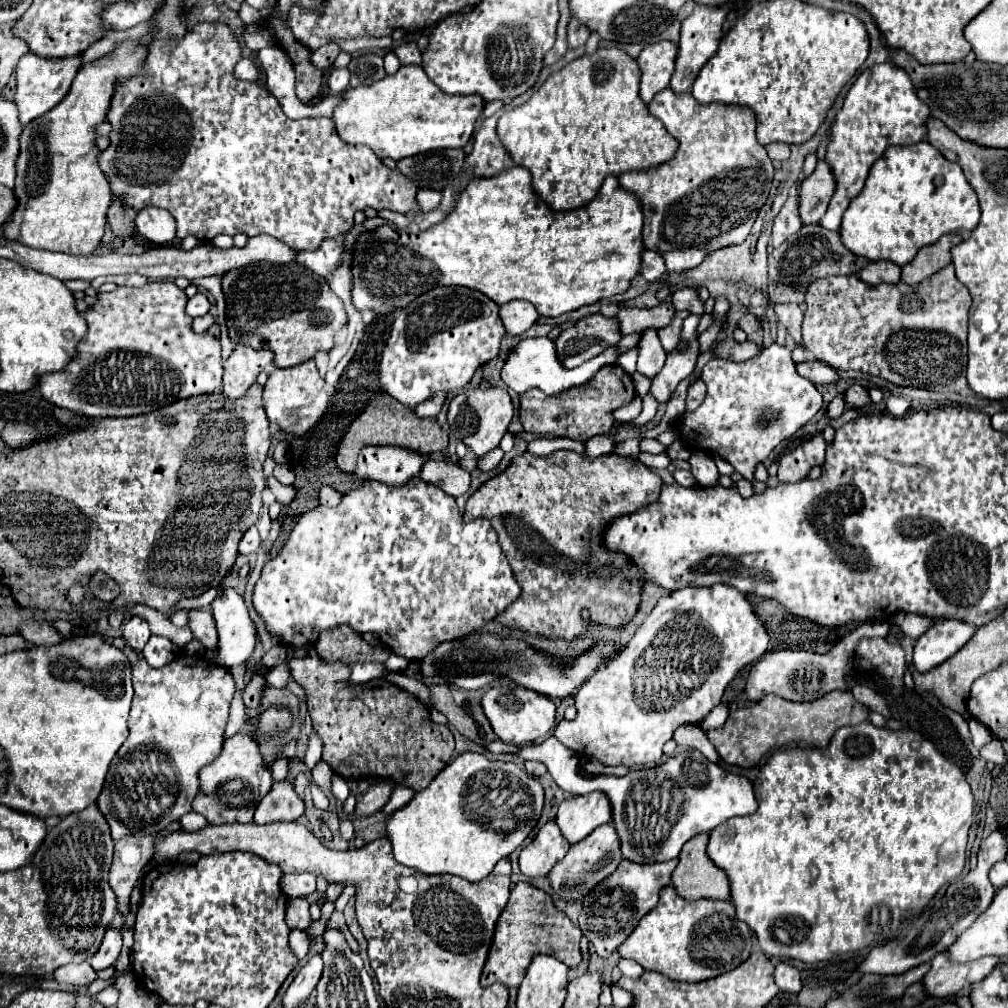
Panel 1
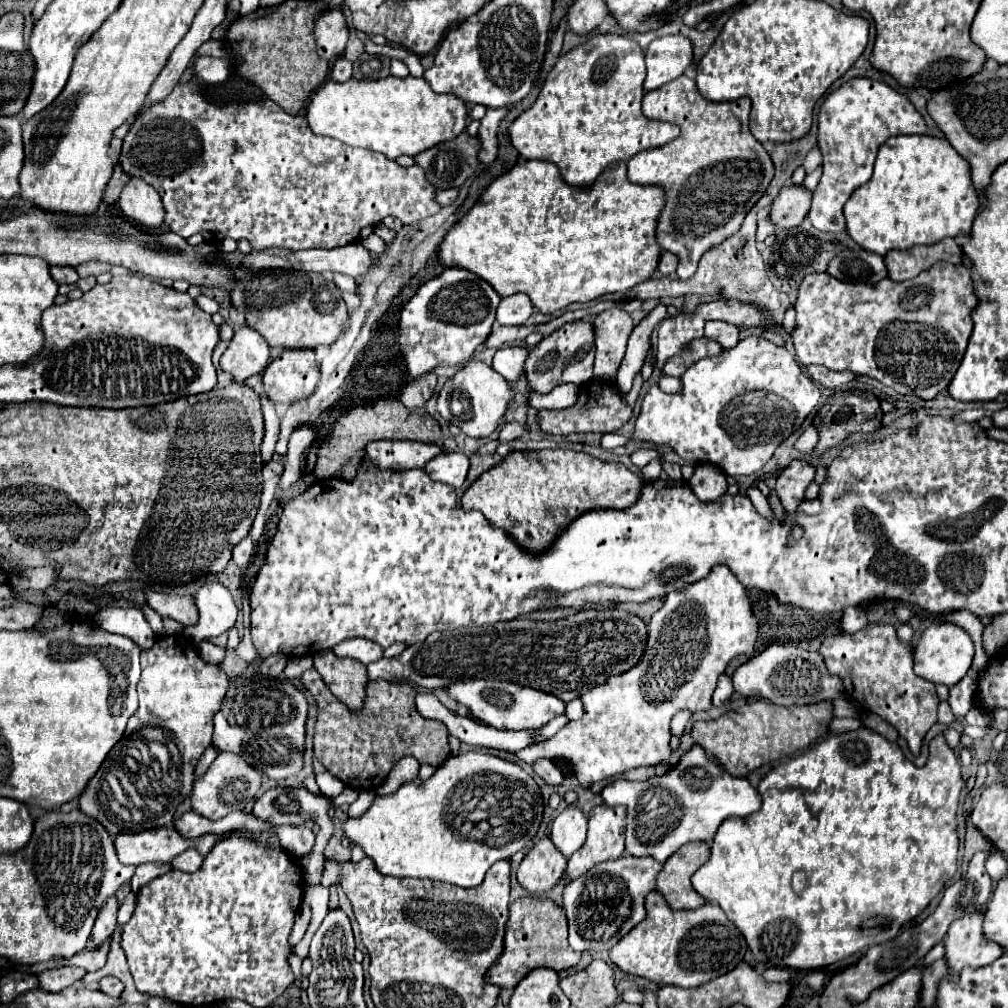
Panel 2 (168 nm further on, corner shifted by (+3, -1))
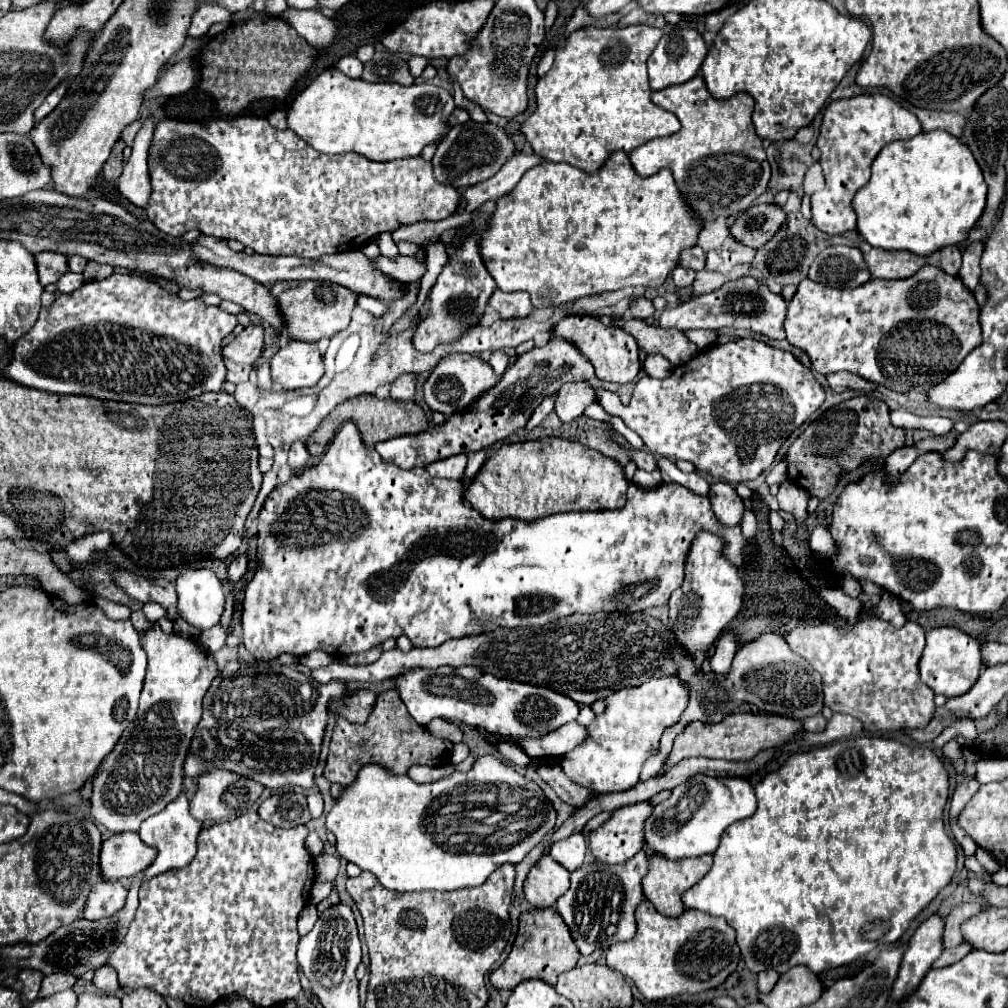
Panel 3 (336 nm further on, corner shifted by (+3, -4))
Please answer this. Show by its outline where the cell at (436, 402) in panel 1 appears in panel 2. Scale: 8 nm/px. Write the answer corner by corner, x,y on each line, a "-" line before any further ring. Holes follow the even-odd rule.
425,375
425,379
421,379
421,383
409,383
403,391
401,391
401,403
409,409
417,409
423,407
437,385
437,375

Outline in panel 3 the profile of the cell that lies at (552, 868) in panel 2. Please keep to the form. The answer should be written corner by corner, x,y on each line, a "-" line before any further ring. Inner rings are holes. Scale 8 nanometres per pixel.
551,856
539,858
525,880
525,898
535,908
549,908
569,890
569,872

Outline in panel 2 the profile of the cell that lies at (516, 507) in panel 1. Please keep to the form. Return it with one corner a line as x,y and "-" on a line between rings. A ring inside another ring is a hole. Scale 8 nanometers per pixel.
541,449
541,451
513,451
499,465
485,471
461,497
465,511
481,511
487,521
503,531
531,555
549,551
557,537
565,531
573,519
593,509
627,509
631,507
643,489
645,481
641,475
631,473
623,463
605,463
587,453
569,449

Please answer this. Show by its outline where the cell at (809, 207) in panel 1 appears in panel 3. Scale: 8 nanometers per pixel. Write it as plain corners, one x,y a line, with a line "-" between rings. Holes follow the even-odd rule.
759,204
741,212
729,228
729,234
743,246
761,248
773,238
785,220
787,214
783,208
775,204

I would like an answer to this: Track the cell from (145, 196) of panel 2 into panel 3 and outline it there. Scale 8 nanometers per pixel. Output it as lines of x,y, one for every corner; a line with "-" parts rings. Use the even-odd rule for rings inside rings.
145,120
143,128
137,132
135,142
133,142
133,152
131,158
125,162
123,172
117,180
119,192
135,206
145,208
149,202
151,194
151,182
149,182
149,170
147,170
147,156
149,156
149,146
151,146
151,136
153,136
153,122

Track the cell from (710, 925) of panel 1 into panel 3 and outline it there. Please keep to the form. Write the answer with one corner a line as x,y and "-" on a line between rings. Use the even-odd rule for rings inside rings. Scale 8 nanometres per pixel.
643,900
637,910
635,910
635,922
637,922
637,934
629,942
617,942
609,948
605,960
607,966
621,972
625,978
629,978
647,1000
665,1000
665,998
675,998
679,994
697,994
705,992
711,988
717,988
719,984
725,982
729,974
735,972
741,952
735,942
733,928
723,920
723,918
713,918
701,910
685,910
677,918
669,918
659,914
649,900

